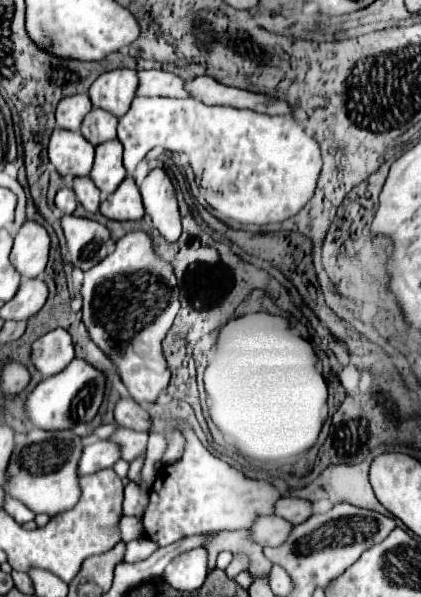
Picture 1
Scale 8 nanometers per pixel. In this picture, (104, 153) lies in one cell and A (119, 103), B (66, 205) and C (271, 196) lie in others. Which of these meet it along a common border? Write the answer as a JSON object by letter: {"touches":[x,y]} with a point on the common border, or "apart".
{"A":"apart","B":"apart","C":{"touches":[122,154]}}

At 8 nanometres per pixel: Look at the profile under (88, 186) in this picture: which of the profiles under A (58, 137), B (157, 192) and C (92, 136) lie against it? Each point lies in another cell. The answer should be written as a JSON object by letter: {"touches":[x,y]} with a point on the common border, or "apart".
{"A":{"touches":[80,176]},"B":"apart","C":"apart"}

